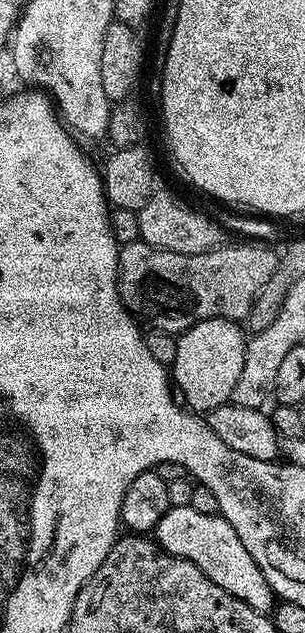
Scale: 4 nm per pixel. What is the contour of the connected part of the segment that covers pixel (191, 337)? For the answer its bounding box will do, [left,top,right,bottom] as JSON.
[171,318,247,412]

